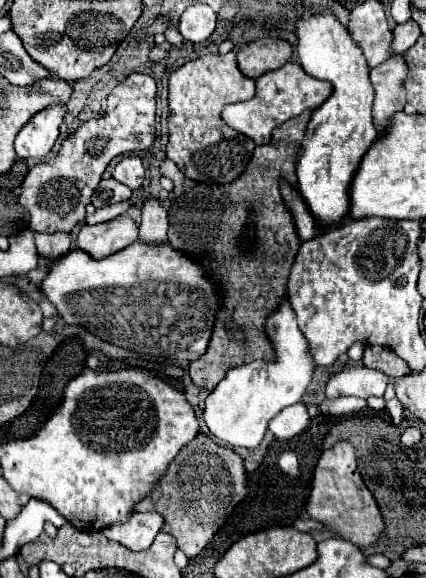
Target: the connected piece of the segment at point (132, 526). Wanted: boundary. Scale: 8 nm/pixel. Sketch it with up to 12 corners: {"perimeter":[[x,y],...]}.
{"perimeter":[[135,513],[103,535],[131,551],[151,547],[163,517]]}

